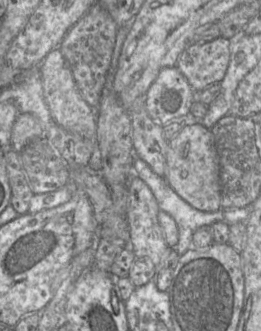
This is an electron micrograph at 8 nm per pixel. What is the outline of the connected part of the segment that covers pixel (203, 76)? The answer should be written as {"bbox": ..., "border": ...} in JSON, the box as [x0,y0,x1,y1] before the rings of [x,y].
{"bbox":[175,36,230,93],"border":[[[220,36],[210,42],[190,44],[180,54],[175,66],[196,93],[222,81],[230,60],[229,44],[229,39]]]}

